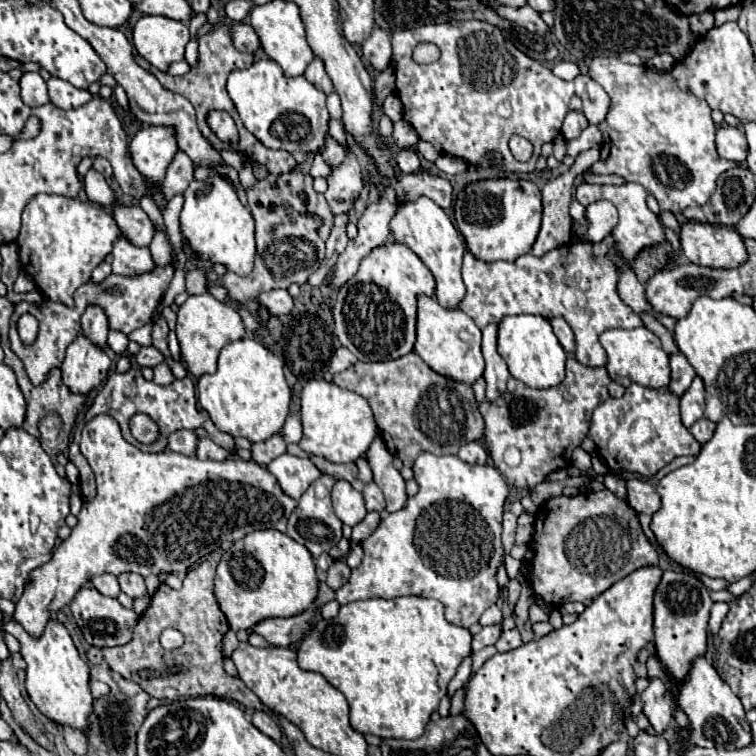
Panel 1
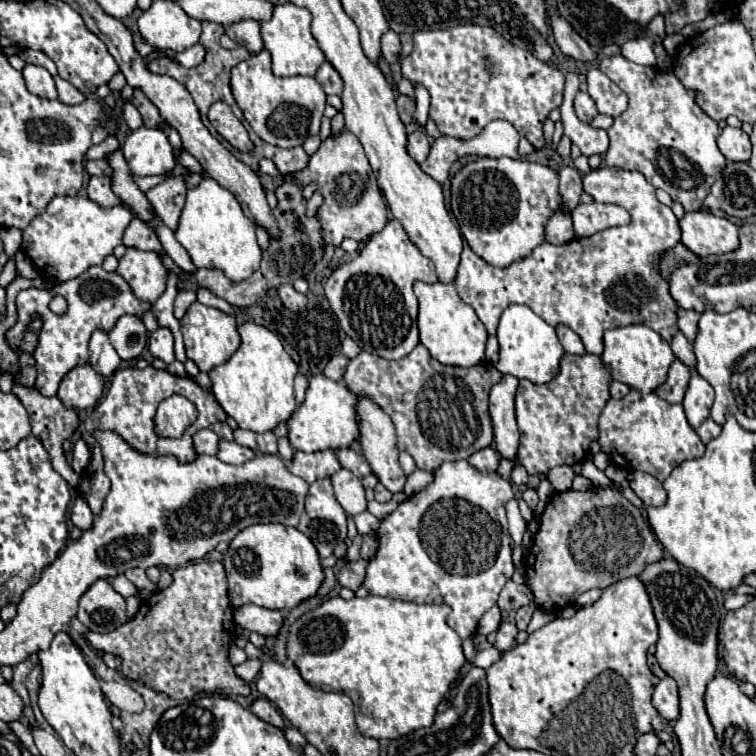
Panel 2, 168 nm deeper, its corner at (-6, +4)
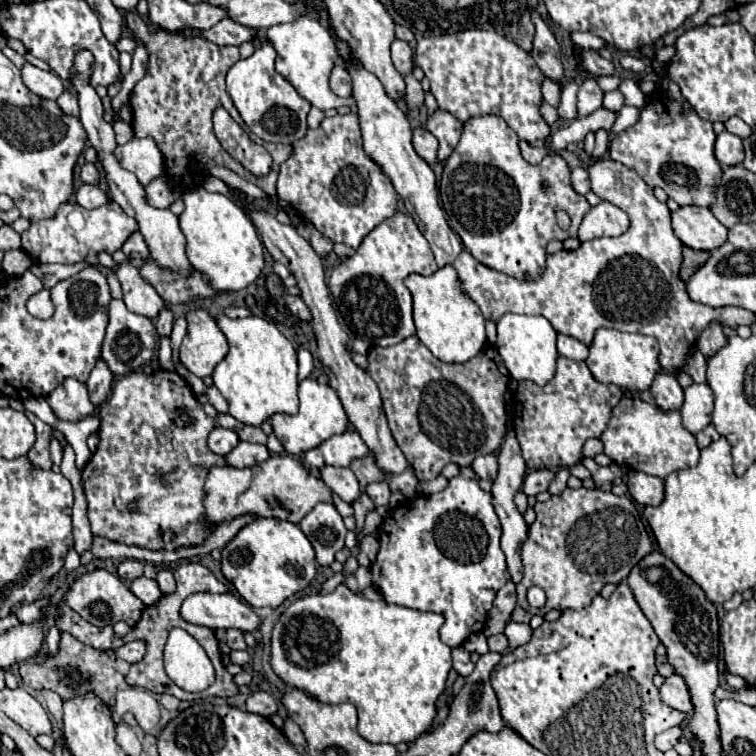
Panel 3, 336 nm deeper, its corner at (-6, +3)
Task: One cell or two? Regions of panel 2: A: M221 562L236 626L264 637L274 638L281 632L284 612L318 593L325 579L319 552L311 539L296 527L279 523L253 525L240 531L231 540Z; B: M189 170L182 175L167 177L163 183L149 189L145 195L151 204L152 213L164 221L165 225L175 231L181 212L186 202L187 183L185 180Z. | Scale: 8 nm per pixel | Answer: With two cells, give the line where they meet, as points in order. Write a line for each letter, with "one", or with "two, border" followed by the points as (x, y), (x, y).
A: two, border (234, 610), (243, 604), (256, 604), (283, 612)
B: one

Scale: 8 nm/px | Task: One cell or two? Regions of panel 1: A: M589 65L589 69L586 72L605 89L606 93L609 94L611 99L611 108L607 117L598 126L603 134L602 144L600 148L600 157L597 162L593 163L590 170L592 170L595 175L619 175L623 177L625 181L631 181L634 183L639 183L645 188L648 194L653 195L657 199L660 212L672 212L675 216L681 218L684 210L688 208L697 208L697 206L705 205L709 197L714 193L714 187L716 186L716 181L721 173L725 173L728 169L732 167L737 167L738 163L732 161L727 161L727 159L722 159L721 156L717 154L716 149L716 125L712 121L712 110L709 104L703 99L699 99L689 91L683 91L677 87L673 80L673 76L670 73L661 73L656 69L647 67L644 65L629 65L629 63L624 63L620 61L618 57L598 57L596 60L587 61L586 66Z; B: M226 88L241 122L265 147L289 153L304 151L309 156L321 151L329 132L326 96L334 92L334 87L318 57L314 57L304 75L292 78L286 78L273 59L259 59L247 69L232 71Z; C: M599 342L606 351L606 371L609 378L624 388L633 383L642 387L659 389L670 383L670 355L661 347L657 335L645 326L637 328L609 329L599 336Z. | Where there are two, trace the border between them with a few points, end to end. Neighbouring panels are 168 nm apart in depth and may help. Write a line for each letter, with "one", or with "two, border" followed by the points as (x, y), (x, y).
A: one
B: two, border (304, 75), (315, 86), (325, 96)
C: one

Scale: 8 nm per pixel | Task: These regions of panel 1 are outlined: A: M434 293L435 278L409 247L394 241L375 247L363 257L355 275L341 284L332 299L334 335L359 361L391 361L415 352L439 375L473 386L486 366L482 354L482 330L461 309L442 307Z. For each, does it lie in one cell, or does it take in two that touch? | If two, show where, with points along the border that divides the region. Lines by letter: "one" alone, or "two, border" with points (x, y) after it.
A: two, border (433, 296), (421, 294), (416, 299), (414, 351)

